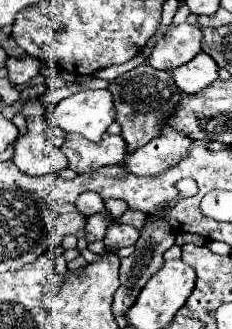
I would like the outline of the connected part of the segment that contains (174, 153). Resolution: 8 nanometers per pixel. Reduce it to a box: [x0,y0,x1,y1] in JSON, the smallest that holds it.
[124,131,196,175]

